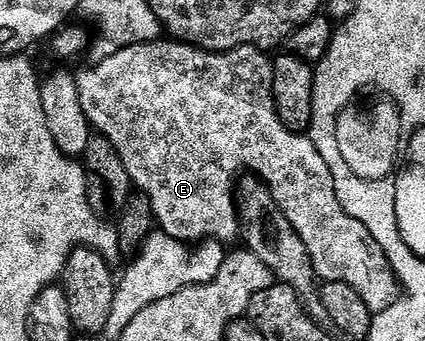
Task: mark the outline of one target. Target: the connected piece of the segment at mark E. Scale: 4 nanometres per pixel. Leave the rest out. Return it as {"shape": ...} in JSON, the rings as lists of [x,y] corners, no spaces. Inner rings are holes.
{"shape":[[[174,39],[150,41],[148,45],[125,47],[125,51],[117,51],[117,55],[109,55],[109,59],[92,64],[90,66],[92,69],[85,70],[83,74],[80,72],[77,80],[81,107],[92,130],[100,137],[109,138],[117,155],[121,155],[121,163],[125,163],[125,171],[129,171],[132,186],[141,191],[142,196],[149,199],[160,230],[184,243],[203,243],[208,239],[214,239],[220,243],[236,240],[239,237],[237,178],[244,171],[250,171],[270,187],[273,199],[277,199],[277,207],[281,207],[281,211],[285,211],[285,219],[289,219],[289,223],[293,223],[293,231],[297,231],[297,235],[301,235],[301,243],[305,243],[305,247],[313,259],[316,278],[320,282],[349,283],[349,287],[353,287],[353,291],[357,291],[357,295],[361,295],[361,299],[365,299],[365,307],[369,307],[369,311],[373,315],[377,315],[381,311],[393,307],[399,301],[401,296],[399,280],[395,277],[393,267],[389,263],[385,251],[377,243],[377,239],[373,239],[373,235],[369,235],[369,231],[364,225],[357,219],[353,219],[353,215],[349,215],[341,207],[333,187],[333,175],[329,171],[325,159],[321,159],[321,151],[317,151],[317,147],[313,147],[310,136],[295,133],[289,127],[285,127],[285,123],[281,123],[275,110],[272,64],[272,58],[264,50],[250,45],[243,45],[240,49],[231,49],[227,53],[212,53],[210,49],[201,49]]]}

